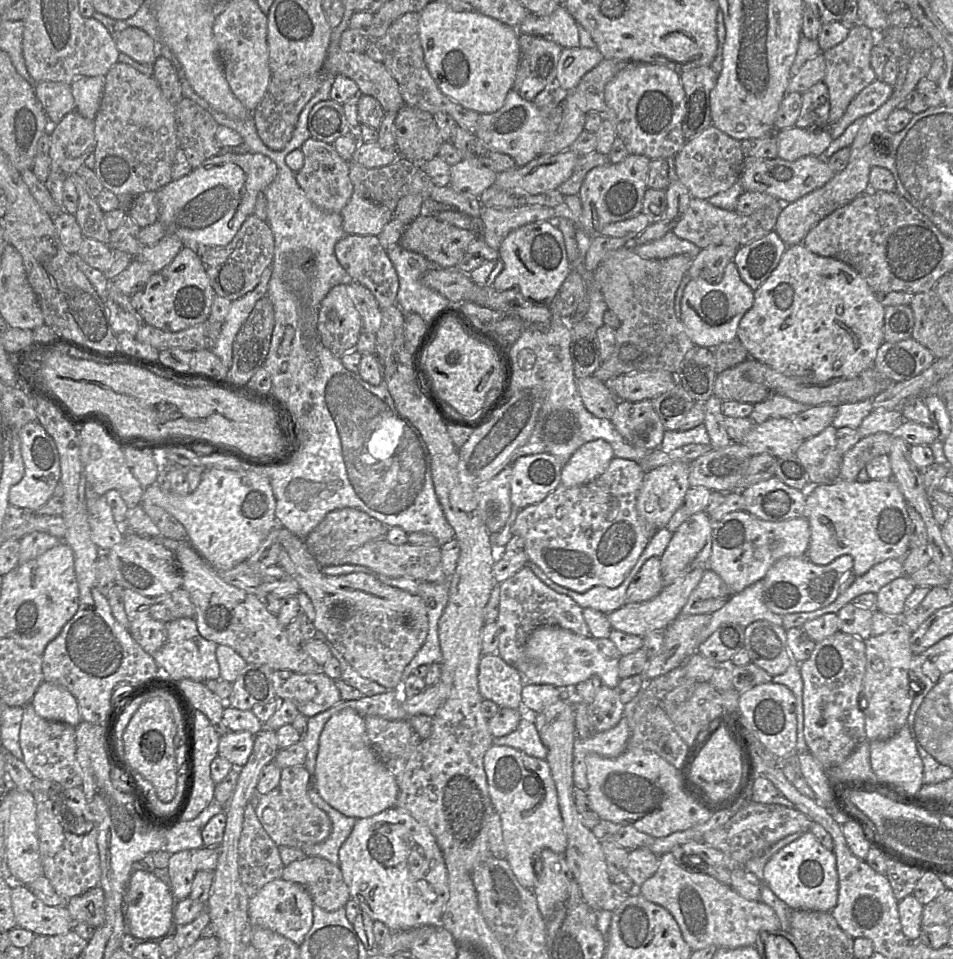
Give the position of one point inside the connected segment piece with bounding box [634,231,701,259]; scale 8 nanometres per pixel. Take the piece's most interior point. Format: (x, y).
(669, 245)

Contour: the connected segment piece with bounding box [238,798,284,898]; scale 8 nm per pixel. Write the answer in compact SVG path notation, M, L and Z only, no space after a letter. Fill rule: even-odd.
M253 798L245 808L238 843L239 876L248 897L253 897L267 883L281 878L283 869L278 846L255 815Z

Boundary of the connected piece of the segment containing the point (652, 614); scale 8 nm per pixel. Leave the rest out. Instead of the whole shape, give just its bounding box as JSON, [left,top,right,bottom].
[607,568,708,637]

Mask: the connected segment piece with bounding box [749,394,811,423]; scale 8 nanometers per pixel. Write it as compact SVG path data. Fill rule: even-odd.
M770 394L762 402L753 405L753 412L749 418L755 423L767 419L791 418L810 407L780 394Z

